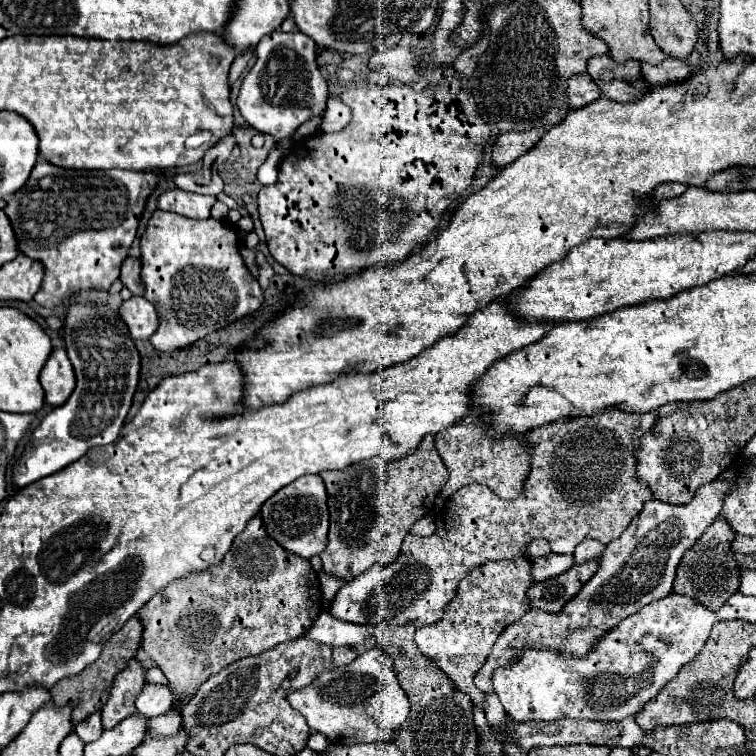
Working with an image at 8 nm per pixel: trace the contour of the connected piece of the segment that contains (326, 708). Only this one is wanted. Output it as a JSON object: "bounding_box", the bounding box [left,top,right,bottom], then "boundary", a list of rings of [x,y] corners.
{"bounding_box":[286,648,410,744],"boundary":[[[382,648],[360,654],[344,668],[340,666],[318,674],[314,684],[292,690],[286,700],[306,718],[306,724],[312,730],[324,734],[332,744],[358,744],[390,738],[394,728],[400,728],[410,712],[408,698],[392,670],[392,658],[388,658]]]}

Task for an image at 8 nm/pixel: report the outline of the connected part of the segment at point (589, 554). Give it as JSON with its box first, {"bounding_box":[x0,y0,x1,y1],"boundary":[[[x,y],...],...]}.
{"bounding_box":[574,538,596,564],"boundary":[[[586,538],[582,544],[578,544],[578,548],[574,550],[574,558],[578,564],[584,564],[586,560],[596,558],[596,540]]]}

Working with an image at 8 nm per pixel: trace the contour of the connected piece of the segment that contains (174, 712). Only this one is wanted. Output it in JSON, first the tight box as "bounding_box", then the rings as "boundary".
{"bounding_box":[148,708,182,736],"boundary":[[[170,708],[168,714],[150,720],[148,732],[152,736],[168,736],[168,734],[174,734],[180,728],[180,722],[182,722],[182,718],[180,718],[178,708]]]}

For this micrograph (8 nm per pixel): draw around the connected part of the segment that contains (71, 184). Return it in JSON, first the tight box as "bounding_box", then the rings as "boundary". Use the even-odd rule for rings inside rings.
{"bounding_box":[4,158,172,308],"boundary":[[[40,158],[20,194],[14,192],[4,206],[16,234],[18,252],[44,266],[44,278],[34,300],[44,308],[54,308],[82,290],[108,290],[120,276],[120,266],[136,238],[148,196],[168,176],[172,174],[166,170],[70,170]]]}

